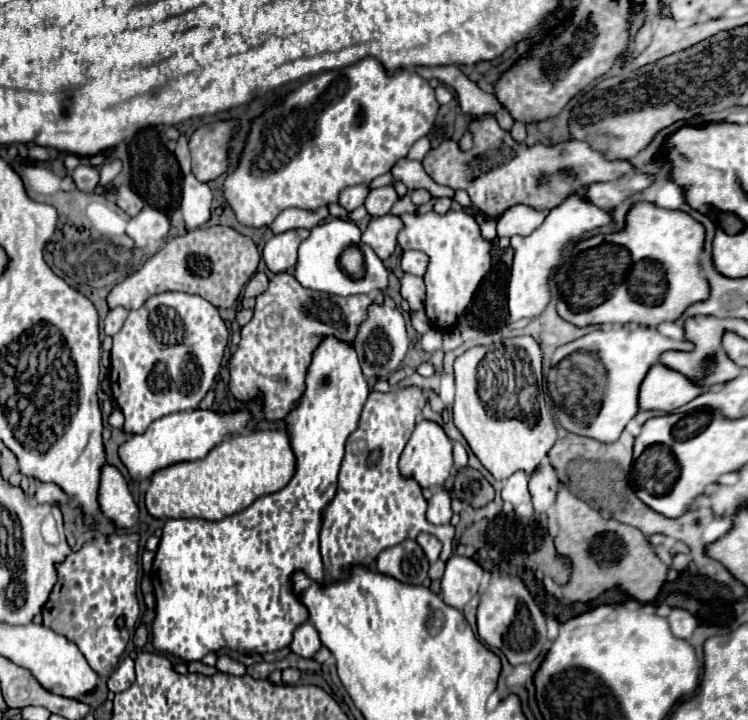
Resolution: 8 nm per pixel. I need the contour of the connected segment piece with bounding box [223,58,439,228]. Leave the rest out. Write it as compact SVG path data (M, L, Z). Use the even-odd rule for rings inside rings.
M363 58L347 68L339 68L339 70L327 70L327 72L321 72L317 74L315 78L311 78L309 82L301 84L297 90L293 90L279 106L273 106L269 110L265 110L263 116L259 116L253 126L251 126L251 132L249 132L249 138L247 138L247 144L245 144L245 150L243 150L243 156L241 156L241 162L239 162L239 168L229 174L225 178L225 186L223 186L223 192L225 192L225 198L229 202L229 206L235 210L235 216L241 224L245 226L253 226L253 228L261 228L261 226L269 226L279 212L287 210L287 208L305 208L305 210L317 210L319 206L327 206L331 202L337 202L337 196L343 188L347 186L355 186L355 184L369 184L375 176L381 176L385 172L389 172L397 160L405 158L409 148L423 136L429 134L429 130L433 128L433 122L435 122L435 116L437 116L437 110L439 110L439 102L435 100L435 92L433 88L429 86L429 82L425 78L421 78L415 70L411 68L401 68L397 70L395 74L389 74L385 70L385 66L375 60L375 58Z

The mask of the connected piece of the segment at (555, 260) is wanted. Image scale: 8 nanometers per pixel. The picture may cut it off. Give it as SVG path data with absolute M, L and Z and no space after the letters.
M573 194L563 204L555 206L549 212L549 216L545 218L545 222L531 236L527 236L527 238L513 236L510 239L510 246L515 248L515 260L513 260L513 270L511 270L511 280L509 280L507 292L509 318L521 320L521 318L539 316L539 312L543 312L543 308L551 300L547 280L549 280L551 270L561 264L567 242L571 244L571 242L583 238L585 232L605 226L605 224L611 224L611 216L605 210L595 208L593 204L585 202L581 194Z

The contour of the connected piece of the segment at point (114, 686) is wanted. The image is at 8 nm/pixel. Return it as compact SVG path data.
M123 658L123 660L119 662L119 668L115 668L115 672L109 676L107 688L109 688L111 692L123 692L123 690L127 690L133 682L135 682L133 660L131 660L131 658Z

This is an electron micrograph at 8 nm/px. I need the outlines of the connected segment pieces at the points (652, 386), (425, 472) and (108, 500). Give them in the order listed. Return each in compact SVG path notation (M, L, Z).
M653 364L639 386L637 406L639 410L675 412L699 394L701 390L695 388L695 384L691 384L685 376L679 376L679 372L663 368L663 364Z
M421 420L411 438L407 440L401 458L399 458L399 472L405 478L413 478L421 488L433 488L433 486L441 486L449 474L453 470L453 452L451 452L451 440L445 436L443 428L435 422L429 420Z
M109 464L103 466L103 480L99 488L99 506L105 516L111 516L119 526L131 528L137 522L139 510L129 492L127 480Z

